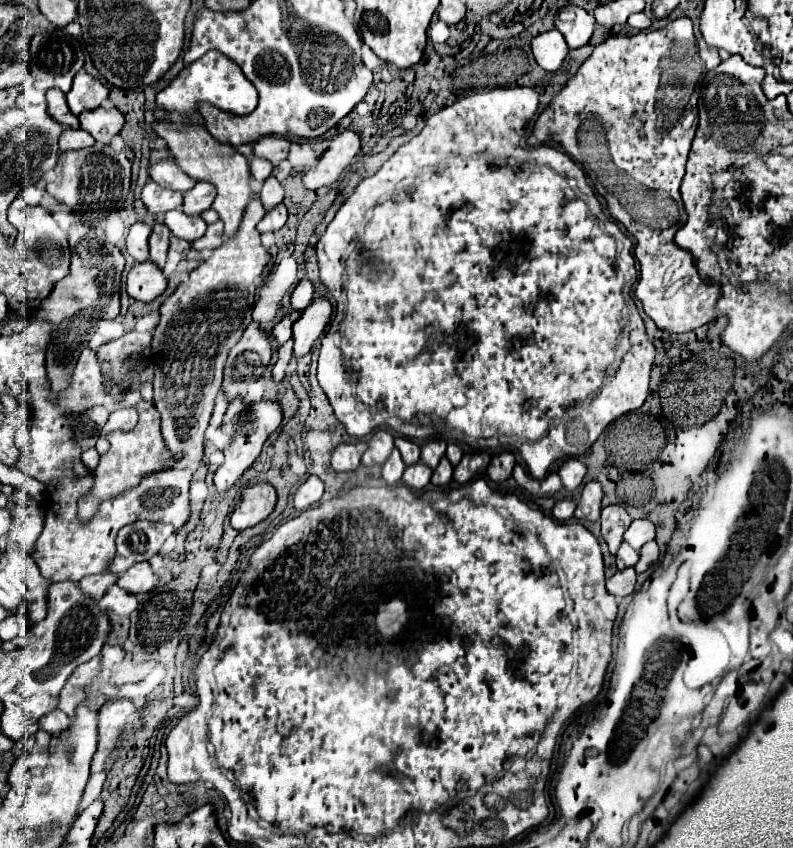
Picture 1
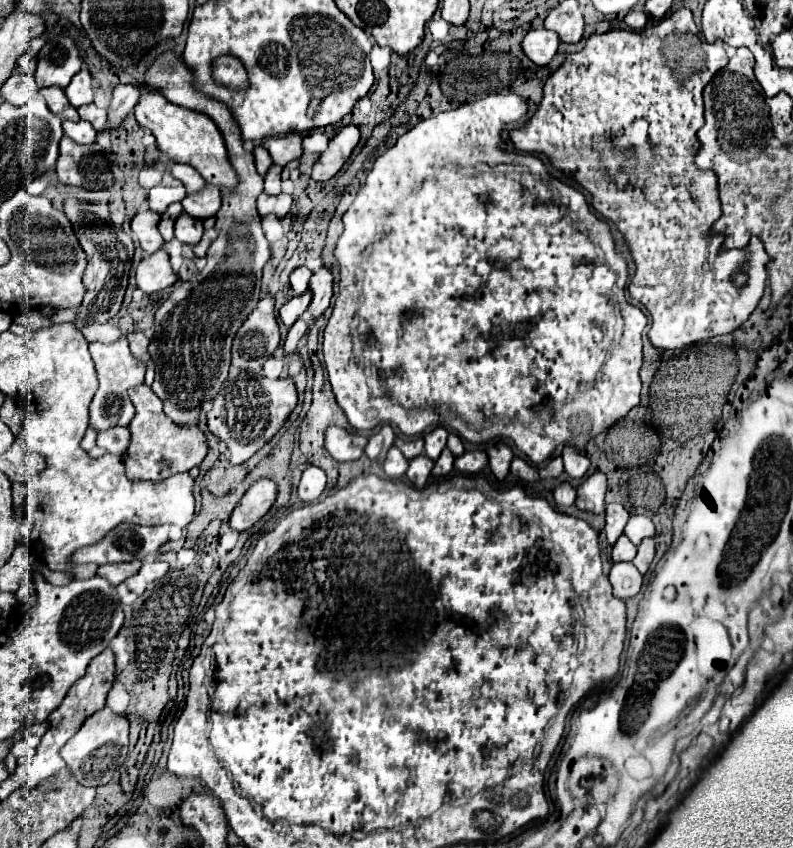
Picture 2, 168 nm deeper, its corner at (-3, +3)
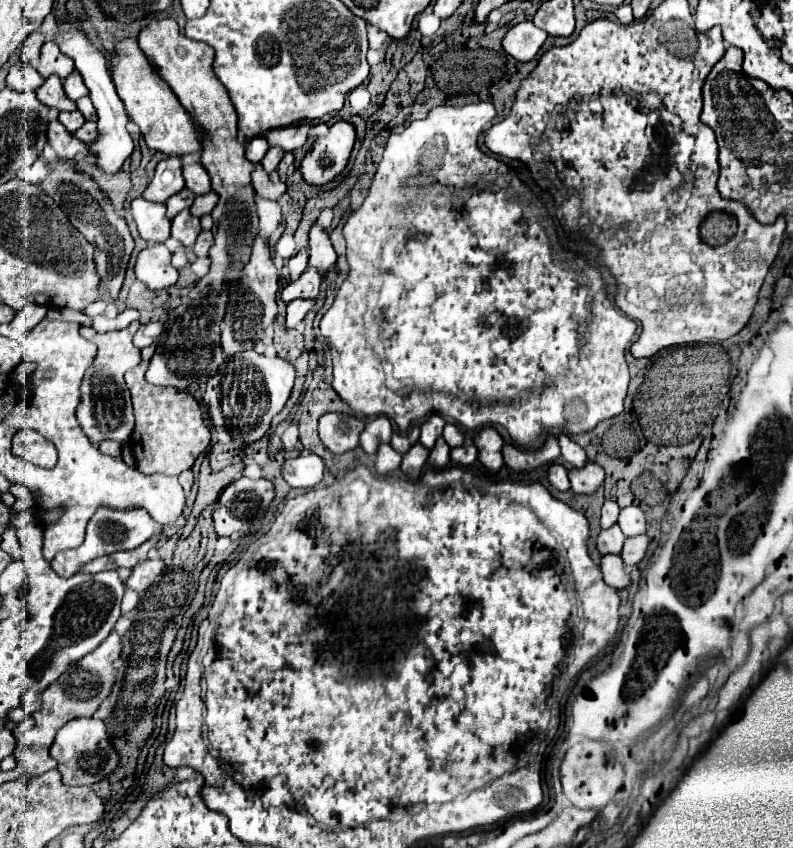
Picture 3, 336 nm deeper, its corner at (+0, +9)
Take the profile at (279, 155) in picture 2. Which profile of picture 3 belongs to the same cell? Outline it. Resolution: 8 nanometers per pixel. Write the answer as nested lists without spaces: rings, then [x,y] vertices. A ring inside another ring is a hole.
[[[307,121],[295,123],[291,127],[279,127],[279,129],[267,133],[267,141],[269,141],[269,145],[279,145],[285,151],[293,151],[293,149],[299,149],[305,145],[309,127],[311,125]]]

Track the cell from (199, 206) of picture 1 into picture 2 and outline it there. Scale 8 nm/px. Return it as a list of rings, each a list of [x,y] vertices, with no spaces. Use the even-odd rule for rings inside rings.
[[[206,185],[202,191],[190,193],[182,199],[184,211],[198,219],[214,217],[218,213],[220,205],[222,205],[222,195],[220,195],[220,189],[214,185]]]

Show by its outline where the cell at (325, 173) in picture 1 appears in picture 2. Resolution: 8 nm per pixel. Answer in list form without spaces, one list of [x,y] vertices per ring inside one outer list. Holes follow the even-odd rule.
[[[346,125],[328,145],[326,153],[314,163],[312,169],[312,179],[314,181],[330,181],[340,169],[342,165],[348,161],[348,157],[352,155],[354,147],[360,141],[360,131],[356,125]]]

